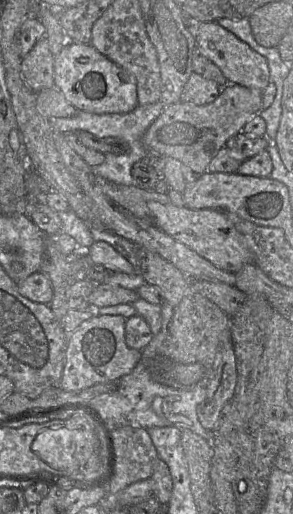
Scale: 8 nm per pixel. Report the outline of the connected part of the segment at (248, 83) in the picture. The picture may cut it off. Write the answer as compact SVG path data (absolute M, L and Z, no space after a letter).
M216 21L198 24L194 36L196 49L222 71L229 84L263 91L270 83L270 70L266 58Z

